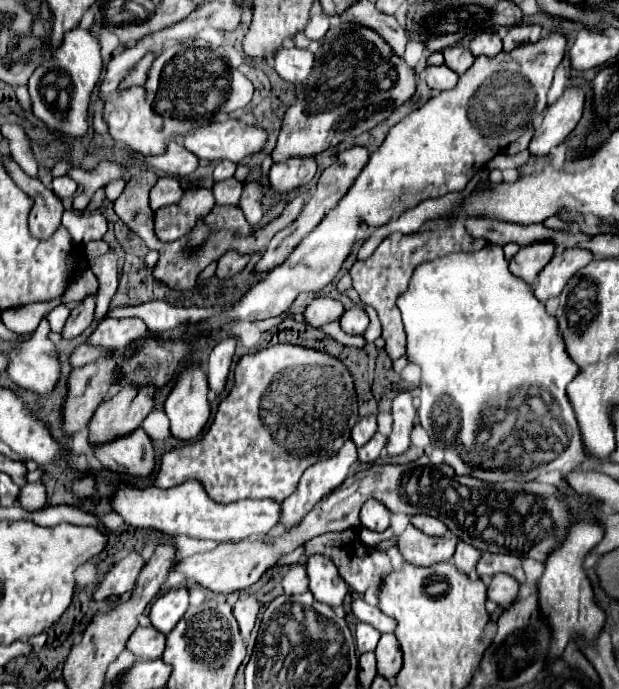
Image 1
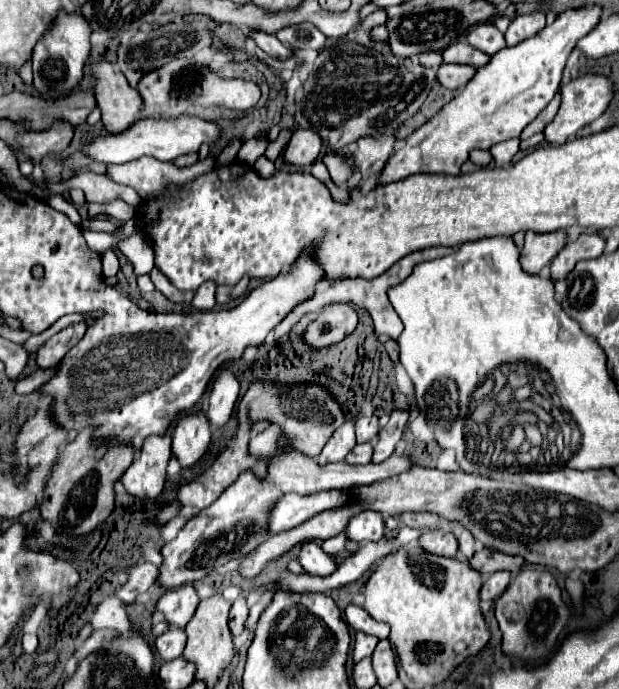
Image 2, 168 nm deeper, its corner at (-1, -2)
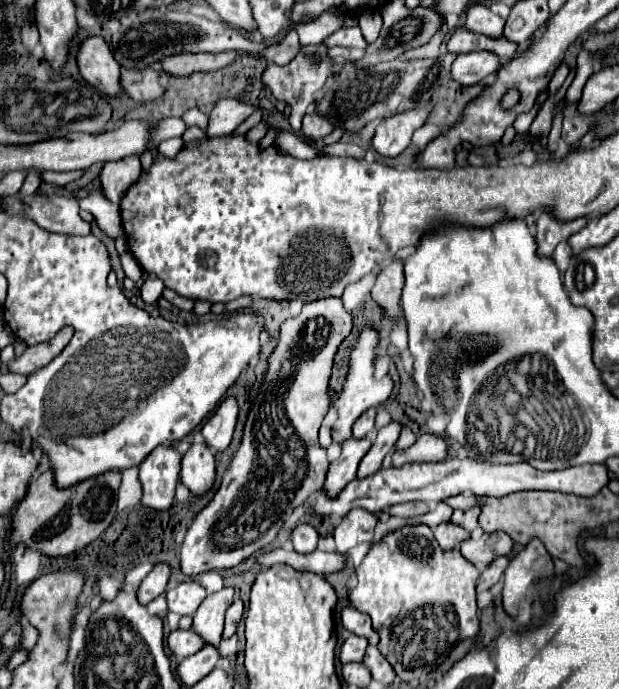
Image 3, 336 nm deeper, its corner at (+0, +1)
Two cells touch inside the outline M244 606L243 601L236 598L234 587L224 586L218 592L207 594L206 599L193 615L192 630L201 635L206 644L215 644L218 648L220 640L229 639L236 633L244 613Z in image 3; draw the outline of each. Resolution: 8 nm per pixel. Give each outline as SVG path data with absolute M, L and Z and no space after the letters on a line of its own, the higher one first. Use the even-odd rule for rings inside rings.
M224 586L218 592L207 594L193 615L192 630L202 636L206 644L215 644L218 648L223 639L225 614L236 600L234 587Z
M236 598L232 605L228 607L228 610L225 614L225 624L222 635L224 639L229 639L229 637L232 637L234 633L236 633L236 629L239 625L238 623L240 623L244 613L244 606L245 605L243 604L243 601L241 601L239 598Z

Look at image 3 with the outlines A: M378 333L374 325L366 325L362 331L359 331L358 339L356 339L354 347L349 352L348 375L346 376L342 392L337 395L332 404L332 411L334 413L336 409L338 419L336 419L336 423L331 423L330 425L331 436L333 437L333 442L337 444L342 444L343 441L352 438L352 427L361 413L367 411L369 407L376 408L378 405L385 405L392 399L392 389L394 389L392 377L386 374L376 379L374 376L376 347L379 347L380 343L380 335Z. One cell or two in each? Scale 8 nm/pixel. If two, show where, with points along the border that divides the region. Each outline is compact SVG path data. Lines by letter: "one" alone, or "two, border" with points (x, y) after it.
A: one

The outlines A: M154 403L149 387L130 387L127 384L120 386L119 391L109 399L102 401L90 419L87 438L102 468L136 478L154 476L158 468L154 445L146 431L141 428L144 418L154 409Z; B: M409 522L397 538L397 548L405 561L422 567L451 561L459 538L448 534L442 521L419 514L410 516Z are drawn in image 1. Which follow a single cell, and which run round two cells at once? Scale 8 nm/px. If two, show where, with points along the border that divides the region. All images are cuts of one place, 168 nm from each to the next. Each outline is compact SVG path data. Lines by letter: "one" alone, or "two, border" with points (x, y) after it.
A: two, border (140, 427), (108, 443), (97, 443), (92, 447)
B: two, border (409, 524), (411, 523), (430, 535), (447, 534)

